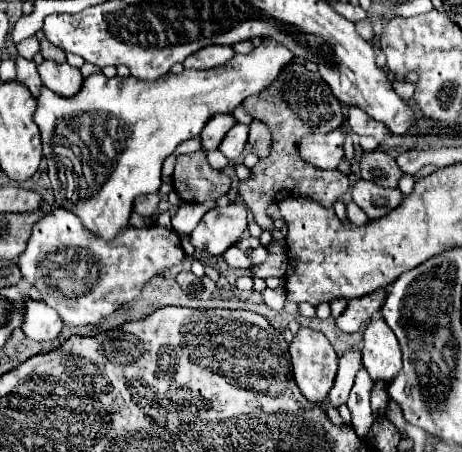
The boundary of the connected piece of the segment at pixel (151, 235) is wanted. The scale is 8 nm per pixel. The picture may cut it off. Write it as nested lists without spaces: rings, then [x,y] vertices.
[[[51,209],[35,225],[35,231],[27,243],[27,249],[19,257],[19,267],[23,271],[23,277],[33,287],[39,289],[39,293],[43,295],[43,301],[61,315],[63,323],[67,323],[67,325],[97,325],[105,317],[109,317],[115,309],[119,309],[123,303],[129,303],[131,299],[135,299],[141,293],[143,285],[151,277],[183,263],[185,259],[187,259],[187,255],[181,247],[181,239],[173,229],[165,229],[159,225],[147,225],[141,229],[125,227],[117,233],[115,239],[105,241],[99,235],[85,229],[81,219],[75,213],[71,213],[67,209]]]

